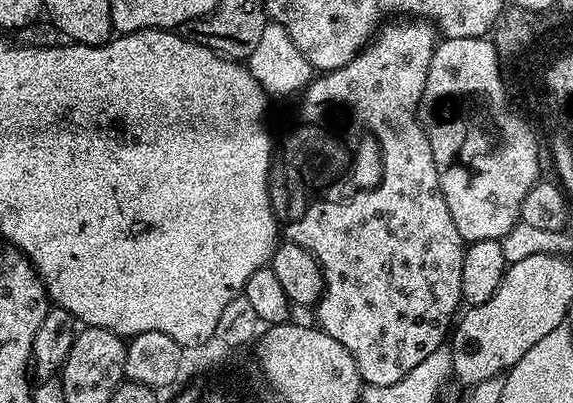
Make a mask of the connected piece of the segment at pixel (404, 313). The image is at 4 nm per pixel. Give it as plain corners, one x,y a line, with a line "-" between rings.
423,19
389,20
379,26
375,36
360,50
359,55
350,59
350,63
313,76
312,80
304,86
302,96
299,98
301,101
298,103
298,113
308,113
310,119
313,117
314,111
318,111
320,105
326,103
348,105
348,109
354,111
357,122
370,127
374,140
380,145
380,154
382,155
380,181
374,188
357,192
357,197
354,197
355,204
362,207
360,229
336,229
333,227
332,229
322,230
319,235
314,231
305,231
304,229
295,229
294,231
294,241
316,256
316,262
320,264
320,270
324,276
324,290
320,300
314,306
314,312
316,312
315,324
323,333
330,335
330,339
338,339
338,343
342,343
342,347
346,347
346,351
350,351
350,355
354,355
354,363
360,371
360,380
365,386
390,387
390,383
398,383
398,379
410,375
410,371
414,371
414,367
418,367
418,363
422,363
422,359
426,359
426,355
438,351
438,347
449,340
450,326
462,305
462,259
464,258
466,242
462,239
462,235
458,235
458,227
454,227
454,219
450,219
450,207
446,207
446,199
440,190
438,167
434,163
434,151
430,151
430,139
422,124
422,110
420,108
420,100
424,98
430,59
434,55
437,44
438,30
432,22

